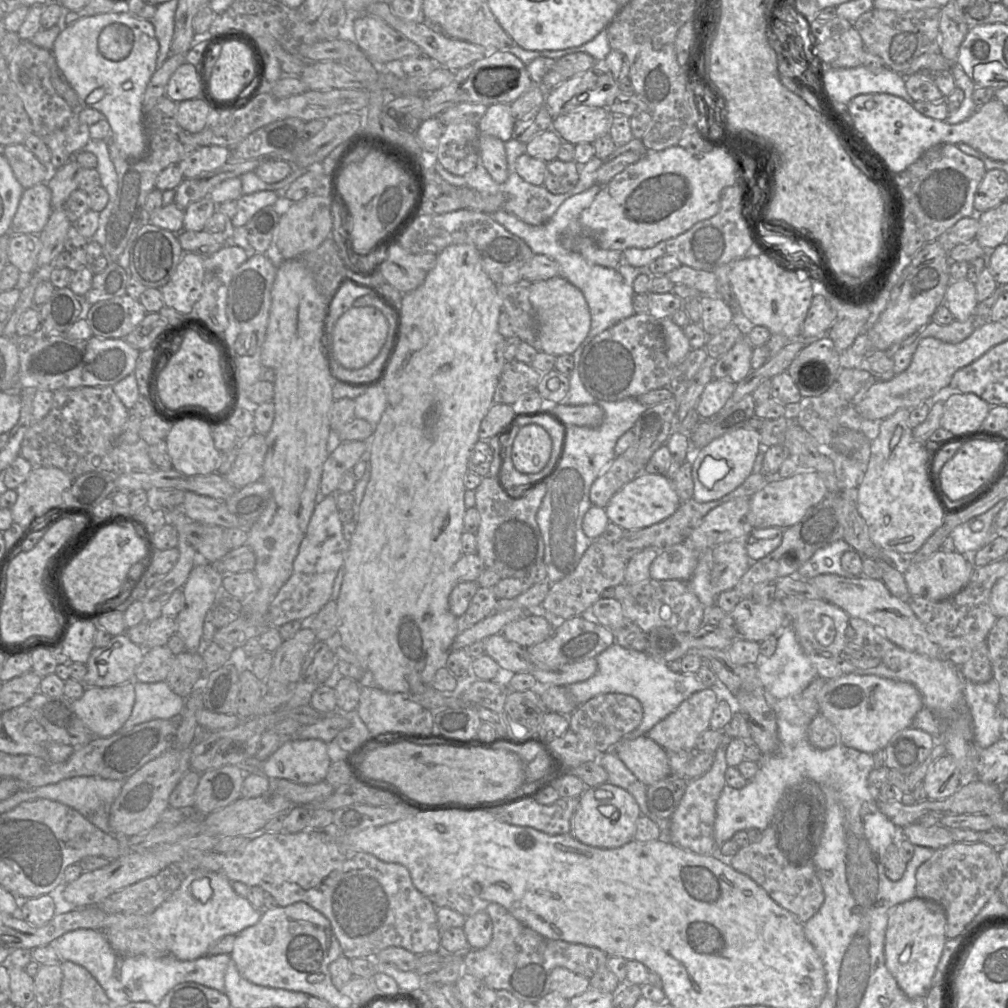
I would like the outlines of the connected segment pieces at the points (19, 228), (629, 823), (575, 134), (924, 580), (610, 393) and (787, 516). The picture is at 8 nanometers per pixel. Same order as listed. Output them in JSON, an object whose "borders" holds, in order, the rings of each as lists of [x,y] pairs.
{"borders":[[[[46,183],[24,189],[12,220],[11,233],[39,235],[52,210],[51,191]]],[[[604,783],[586,787],[579,797],[579,805],[571,820],[571,835],[588,846],[614,849],[634,840],[636,822],[641,816],[634,797],[626,790]]],[[[581,107],[553,119],[552,128],[562,139],[573,145],[593,144],[608,134],[613,114],[608,108]]],[[[939,549],[926,560],[911,562],[903,575],[912,596],[940,601],[960,592],[973,570],[971,557]]],[[[644,313],[634,314],[594,337],[580,356],[579,374],[585,389],[595,398],[620,401],[667,386],[674,367],[666,355],[660,321]]],[[[800,470],[788,477],[770,477],[767,484],[749,498],[748,522],[753,529],[777,527],[783,530],[789,528],[803,518],[806,512],[820,503],[828,490],[818,473]]]]}

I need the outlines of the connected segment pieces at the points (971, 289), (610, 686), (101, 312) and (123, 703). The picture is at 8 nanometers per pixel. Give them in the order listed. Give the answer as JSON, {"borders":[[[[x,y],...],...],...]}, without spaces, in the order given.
{"borders":[[[[967,278],[951,281],[948,285],[944,304],[952,313],[954,320],[967,320],[977,303],[975,284]]],[[[617,643],[605,649],[595,659],[596,673],[585,681],[566,685],[565,689],[578,706],[606,693],[622,693],[639,700],[643,707],[642,721],[638,728],[623,739],[635,739],[647,735],[650,729],[674,712],[692,694],[709,688],[696,674],[675,673],[670,670],[668,663],[659,662],[645,652],[623,648]]],[[[125,294],[93,304],[86,320],[93,336],[125,339],[141,323],[146,313],[139,300]]],[[[138,681],[113,687],[86,687],[81,698],[72,700],[76,714],[96,737],[108,737],[117,733],[129,719],[135,704],[135,682]]]]}

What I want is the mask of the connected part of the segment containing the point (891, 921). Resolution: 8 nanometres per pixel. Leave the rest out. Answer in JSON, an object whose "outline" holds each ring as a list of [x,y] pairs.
{"outline":[[[914,897],[888,910],[884,938],[885,965],[907,997],[925,997],[946,939],[946,914],[939,904]]]}

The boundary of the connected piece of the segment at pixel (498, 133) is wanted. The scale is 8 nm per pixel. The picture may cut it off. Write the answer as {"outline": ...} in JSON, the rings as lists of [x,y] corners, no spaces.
{"outline":[[[509,104],[488,106],[477,126],[481,133],[497,137],[503,142],[512,139],[515,120],[511,115]]]}

